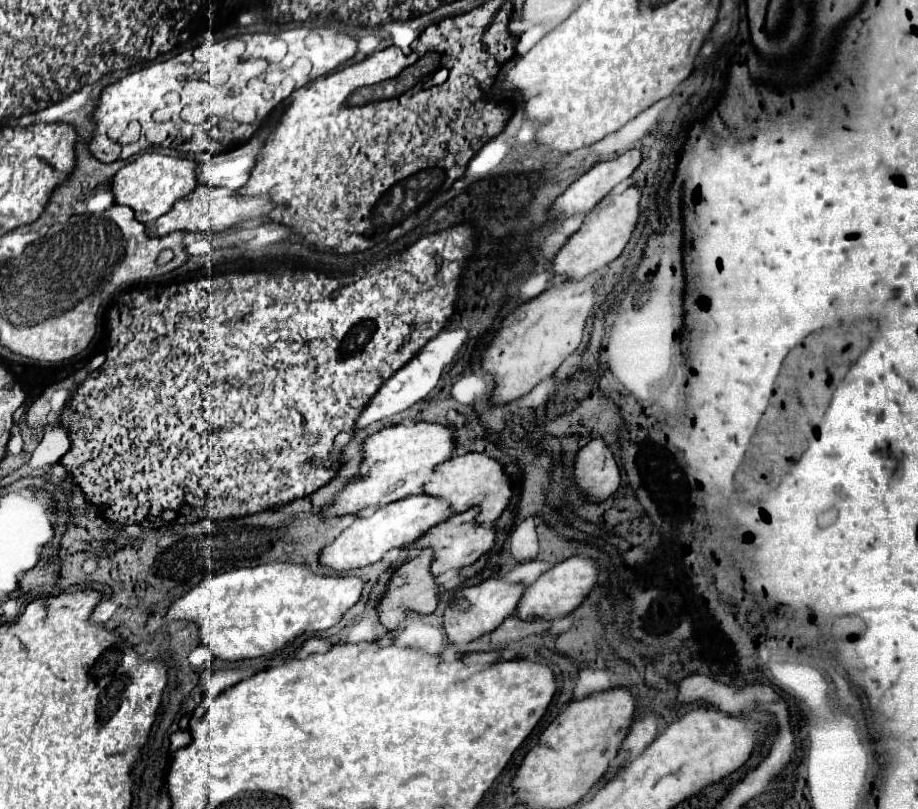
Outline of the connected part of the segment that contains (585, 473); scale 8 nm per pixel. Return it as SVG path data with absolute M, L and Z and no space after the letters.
M602 438L590 440L574 458L574 480L592 504L604 502L620 486L620 470Z

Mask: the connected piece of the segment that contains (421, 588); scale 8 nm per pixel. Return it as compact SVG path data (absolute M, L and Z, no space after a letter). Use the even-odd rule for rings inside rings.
M422 550L420 554L416 554L414 558L408 558L402 566L398 566L392 574L392 578L388 580L386 588L380 594L380 600L376 604L376 612L378 612L378 620L380 624L392 632L398 628L398 624L402 620L406 620L410 614L432 614L436 610L436 602L438 602L438 584L436 580L430 576L430 562L432 562L432 552L430 550Z

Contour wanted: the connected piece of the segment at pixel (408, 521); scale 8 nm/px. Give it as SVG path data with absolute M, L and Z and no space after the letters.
M418 494L418 496L410 496L404 500L386 504L374 510L366 518L356 518L332 544L322 548L318 554L320 566L336 572L364 568L368 564L378 562L390 548L400 548L414 542L430 526L446 520L448 516L450 516L450 504L442 498L430 498L426 494Z

